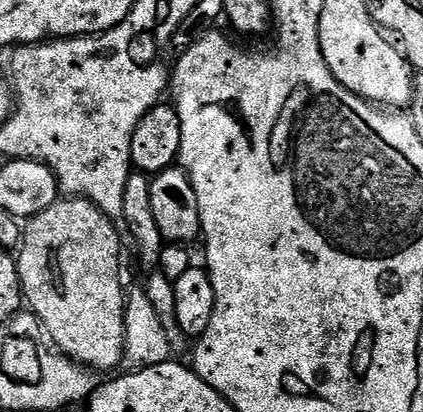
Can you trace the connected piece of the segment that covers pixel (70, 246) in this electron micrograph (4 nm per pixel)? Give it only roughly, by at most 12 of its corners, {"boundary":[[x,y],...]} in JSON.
{"boundary":[[82,197],[30,218],[29,312],[64,356],[121,366],[115,218]]}

